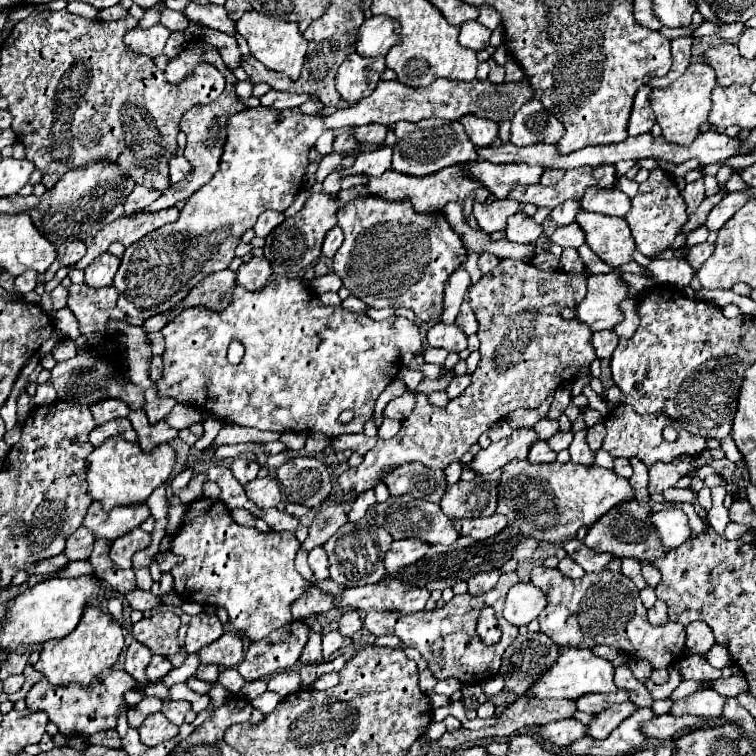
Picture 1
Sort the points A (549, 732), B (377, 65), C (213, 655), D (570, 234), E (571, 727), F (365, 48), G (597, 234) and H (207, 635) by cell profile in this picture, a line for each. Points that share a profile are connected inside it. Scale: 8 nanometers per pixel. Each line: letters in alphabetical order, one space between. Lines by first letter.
A E
B
C
D
F
G
H

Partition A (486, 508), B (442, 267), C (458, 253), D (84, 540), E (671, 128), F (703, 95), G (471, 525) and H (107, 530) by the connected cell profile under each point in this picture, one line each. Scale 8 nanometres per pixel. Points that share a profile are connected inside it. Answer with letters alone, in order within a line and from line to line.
A
B C
D
E F
G
H

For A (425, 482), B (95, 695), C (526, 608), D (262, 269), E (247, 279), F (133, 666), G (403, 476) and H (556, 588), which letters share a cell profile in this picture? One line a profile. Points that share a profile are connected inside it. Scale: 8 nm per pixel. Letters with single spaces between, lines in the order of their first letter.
A G
B
C
D E
F
H

